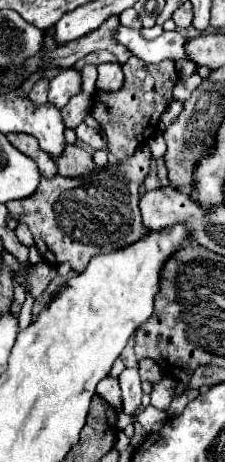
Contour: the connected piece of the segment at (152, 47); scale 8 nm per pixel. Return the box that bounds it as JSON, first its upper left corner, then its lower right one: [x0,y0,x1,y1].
[116,28,186,64]

